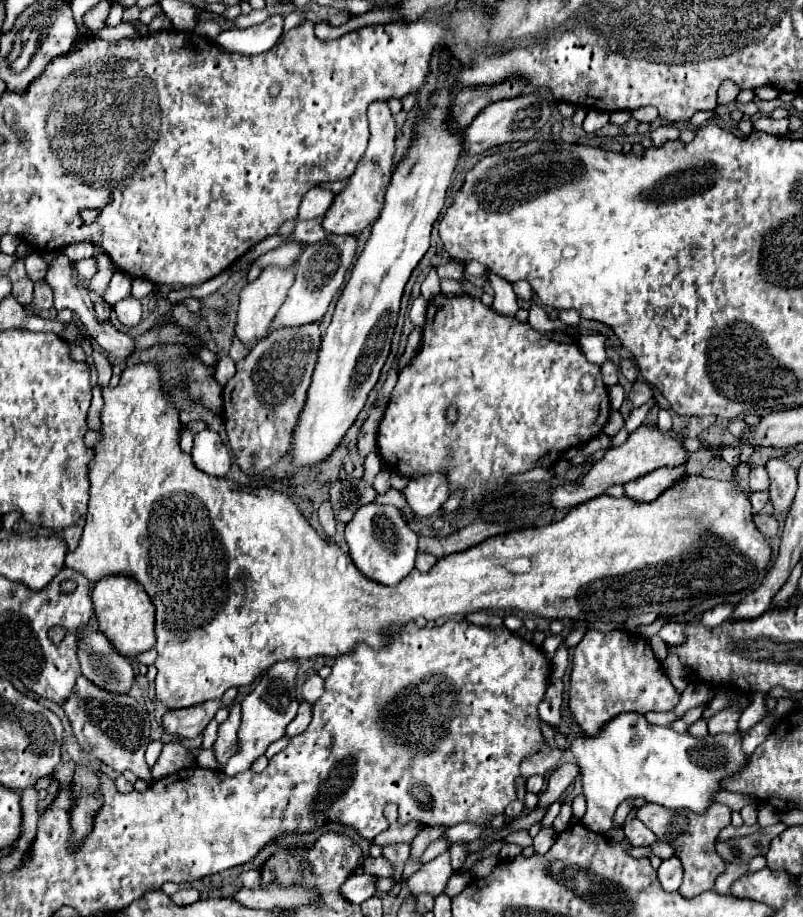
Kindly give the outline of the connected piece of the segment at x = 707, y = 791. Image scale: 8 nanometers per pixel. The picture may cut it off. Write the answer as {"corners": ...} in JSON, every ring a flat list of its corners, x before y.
{"corners":[[624,712,614,716,600,732,588,736,578,732,570,740,570,752,576,758,582,776,582,788,588,810,582,818,584,826,598,834,606,834,614,826,614,812,626,798,646,798,648,802,666,808,690,808,704,812,712,800,710,796,720,790,720,780,732,776,746,764,742,754,742,734,718,734,698,740,688,732,678,734,666,726,656,726,646,720,646,744,660,760,644,760,644,716]]}

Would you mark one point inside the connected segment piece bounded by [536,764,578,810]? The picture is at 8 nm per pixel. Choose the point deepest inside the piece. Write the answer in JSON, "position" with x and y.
{"position":[563,776]}

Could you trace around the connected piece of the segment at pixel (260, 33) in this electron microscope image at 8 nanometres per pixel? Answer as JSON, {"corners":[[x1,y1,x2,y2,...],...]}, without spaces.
{"corners":[[272,14,266,22,244,30,226,30,216,38,216,44,224,52,262,54,270,50,284,32,284,16]]}

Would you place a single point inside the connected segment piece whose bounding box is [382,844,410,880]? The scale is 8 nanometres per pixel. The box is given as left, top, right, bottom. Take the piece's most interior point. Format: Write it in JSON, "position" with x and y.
{"position":[397,853]}

